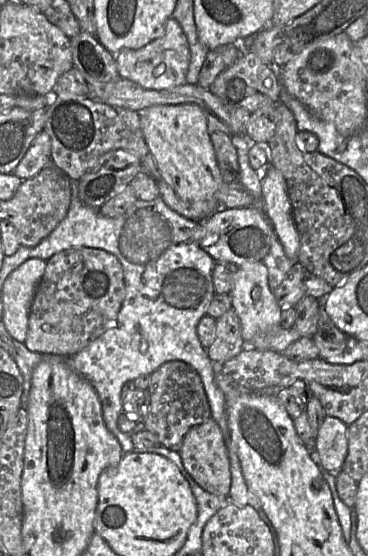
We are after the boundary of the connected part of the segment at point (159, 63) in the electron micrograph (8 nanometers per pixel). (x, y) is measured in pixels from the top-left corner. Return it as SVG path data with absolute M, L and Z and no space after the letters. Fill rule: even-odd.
M170 17L166 23L163 37L153 40L137 50L124 49L115 55L115 60L121 78L137 83L145 89L162 91L186 82L190 48L181 25L174 17Z

